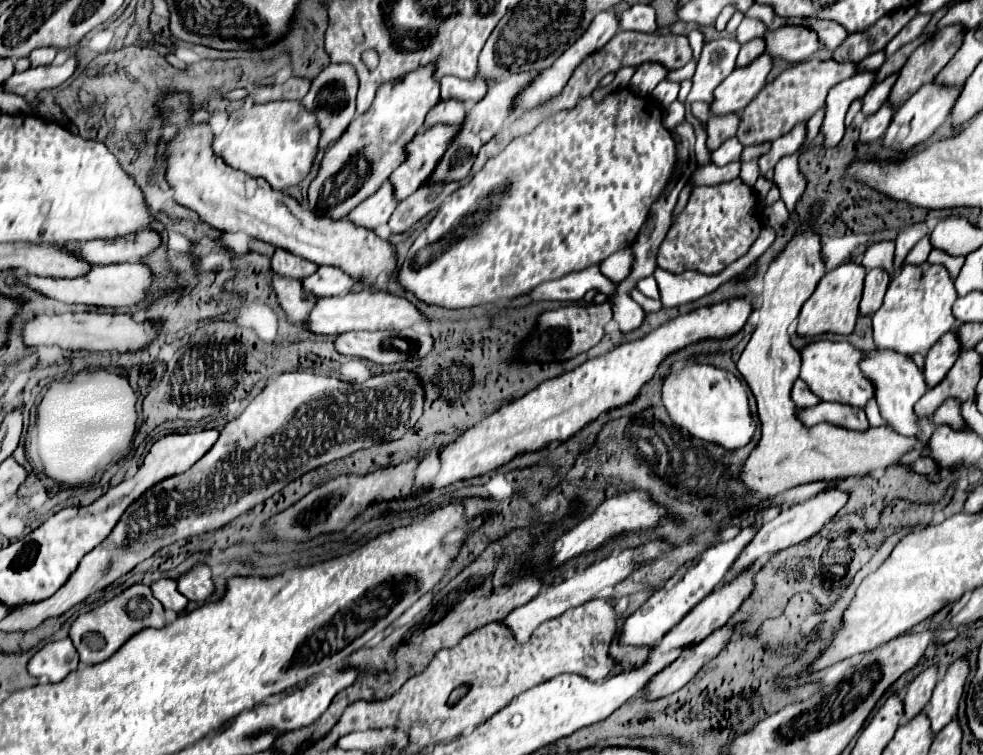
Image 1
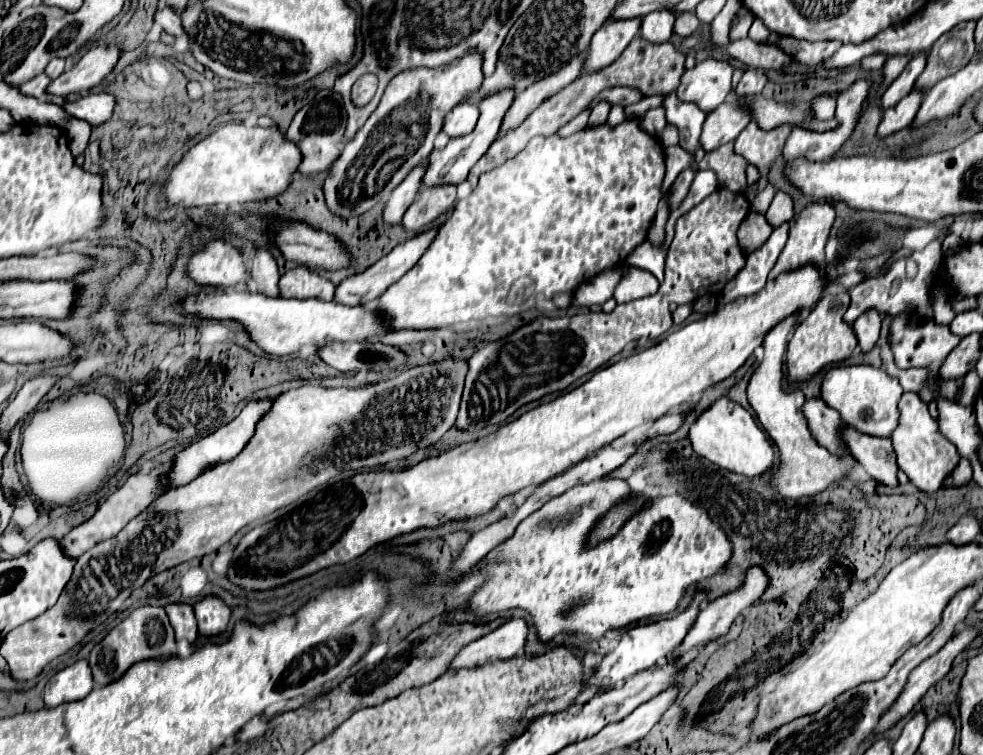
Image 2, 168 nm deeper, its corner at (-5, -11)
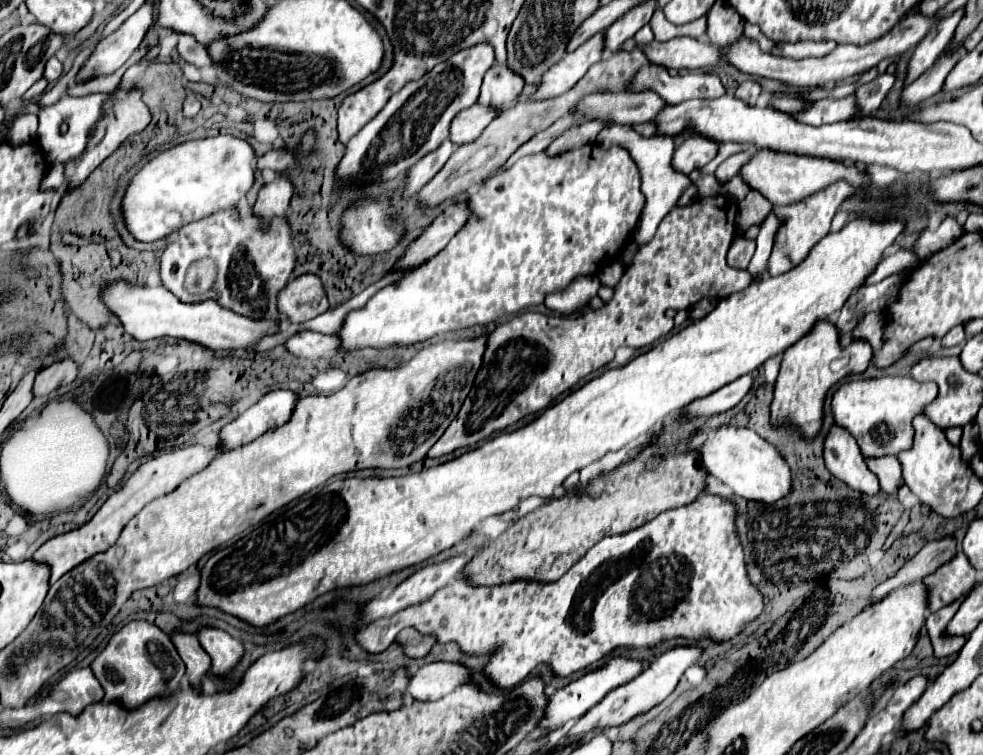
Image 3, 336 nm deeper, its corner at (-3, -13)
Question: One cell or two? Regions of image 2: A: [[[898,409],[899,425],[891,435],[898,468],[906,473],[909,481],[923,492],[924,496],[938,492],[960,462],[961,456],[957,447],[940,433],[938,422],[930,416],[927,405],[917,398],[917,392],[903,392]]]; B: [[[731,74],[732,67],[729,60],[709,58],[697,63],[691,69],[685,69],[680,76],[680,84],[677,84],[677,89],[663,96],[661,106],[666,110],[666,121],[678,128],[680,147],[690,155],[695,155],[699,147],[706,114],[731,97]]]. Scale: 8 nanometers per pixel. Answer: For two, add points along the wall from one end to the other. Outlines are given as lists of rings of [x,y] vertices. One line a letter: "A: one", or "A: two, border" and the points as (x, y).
A: one
B: two, border (676, 90), (675, 93), (681, 100), (693, 102), (705, 114)

